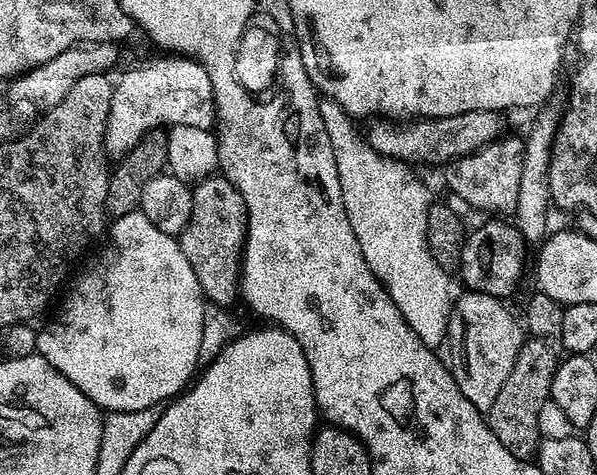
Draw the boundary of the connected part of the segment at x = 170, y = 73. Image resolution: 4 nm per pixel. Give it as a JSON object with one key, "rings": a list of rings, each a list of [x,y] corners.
{"rings":[[[161,57],[165,58],[131,67],[121,79],[113,82],[111,106],[105,121],[105,153],[110,159],[122,158],[148,130],[175,125],[214,129],[217,109],[213,106],[211,76],[207,76],[195,58]]]}

